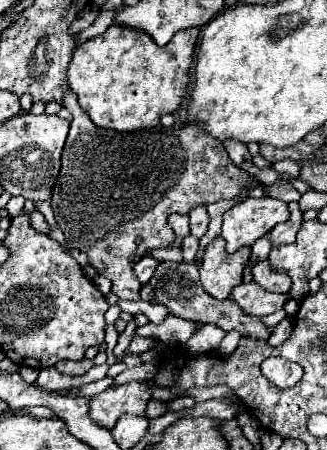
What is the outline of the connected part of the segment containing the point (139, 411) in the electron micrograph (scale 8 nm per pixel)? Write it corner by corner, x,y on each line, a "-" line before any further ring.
132,381
118,387
108,387
106,391
92,397
90,417
98,425
112,429
112,425
116,425
116,421
126,413
144,417
148,399
150,399
150,391
146,383

